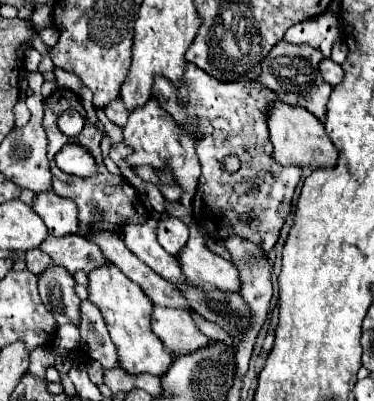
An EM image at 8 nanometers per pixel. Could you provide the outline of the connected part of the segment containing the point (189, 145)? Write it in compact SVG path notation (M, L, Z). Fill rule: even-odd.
M151 97L143 107L137 107L137 111L133 111L129 115L127 125L123 127L123 137L133 147L133 153L125 161L131 167L151 165L153 169L163 169L163 165L169 165L173 169L177 185L181 185L185 191L179 203L183 207L191 209L193 207L193 195L197 189L199 171L201 171L199 159L195 155L195 133L183 131L183 127L179 127L175 123L175 119L171 119L171 115L167 115L167 111L163 111L157 105L157 99Z

